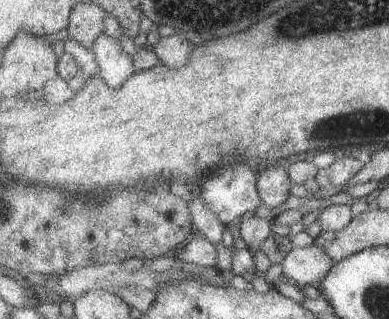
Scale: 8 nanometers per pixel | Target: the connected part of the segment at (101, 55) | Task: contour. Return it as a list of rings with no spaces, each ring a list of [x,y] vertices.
[[[100,35],[94,43],[99,75],[110,87],[122,87],[134,73],[137,73],[133,55],[122,49],[120,39]]]

